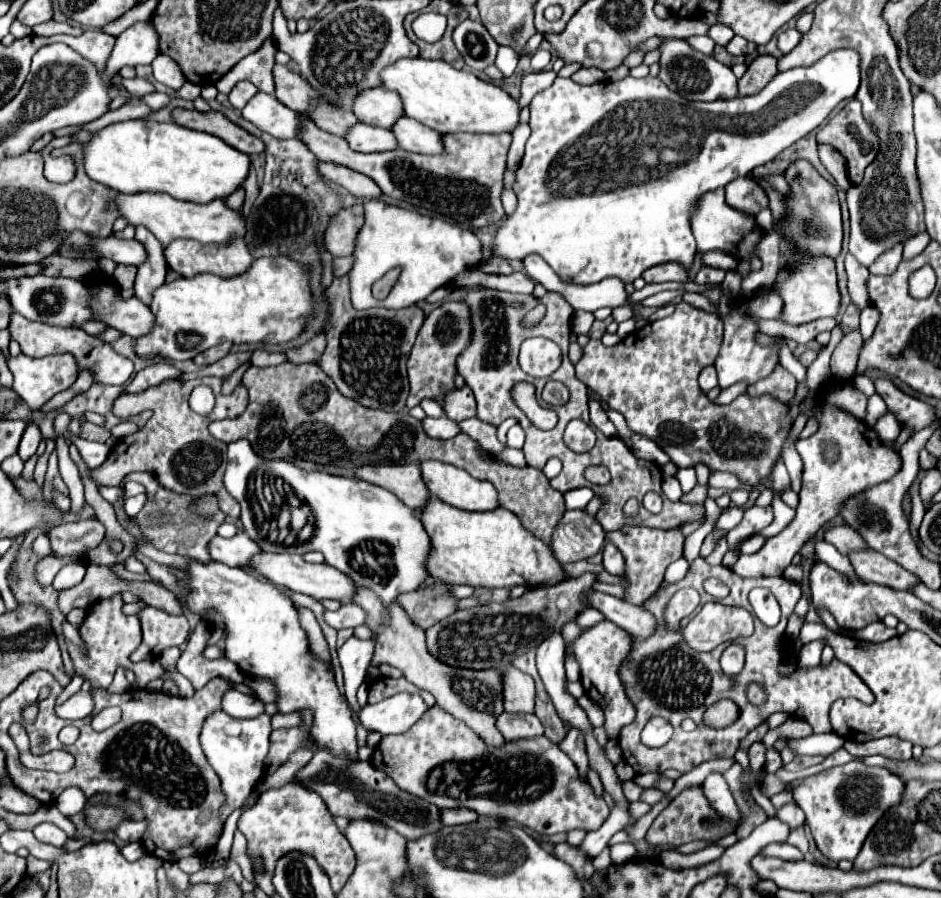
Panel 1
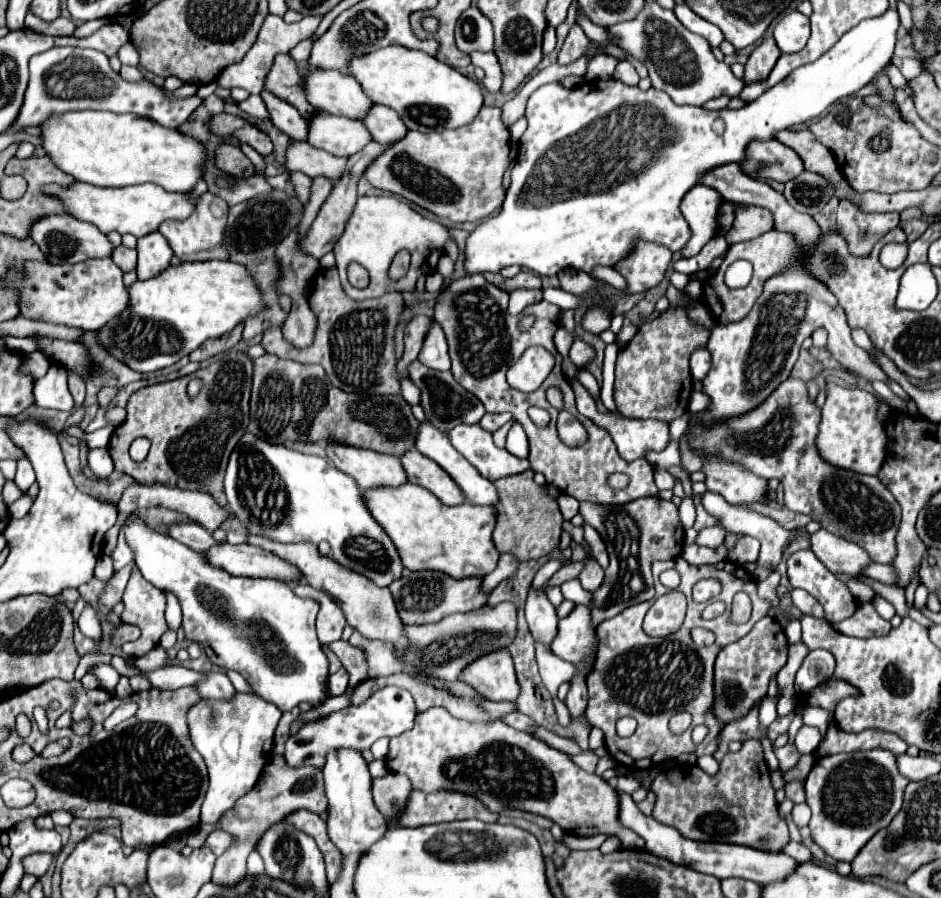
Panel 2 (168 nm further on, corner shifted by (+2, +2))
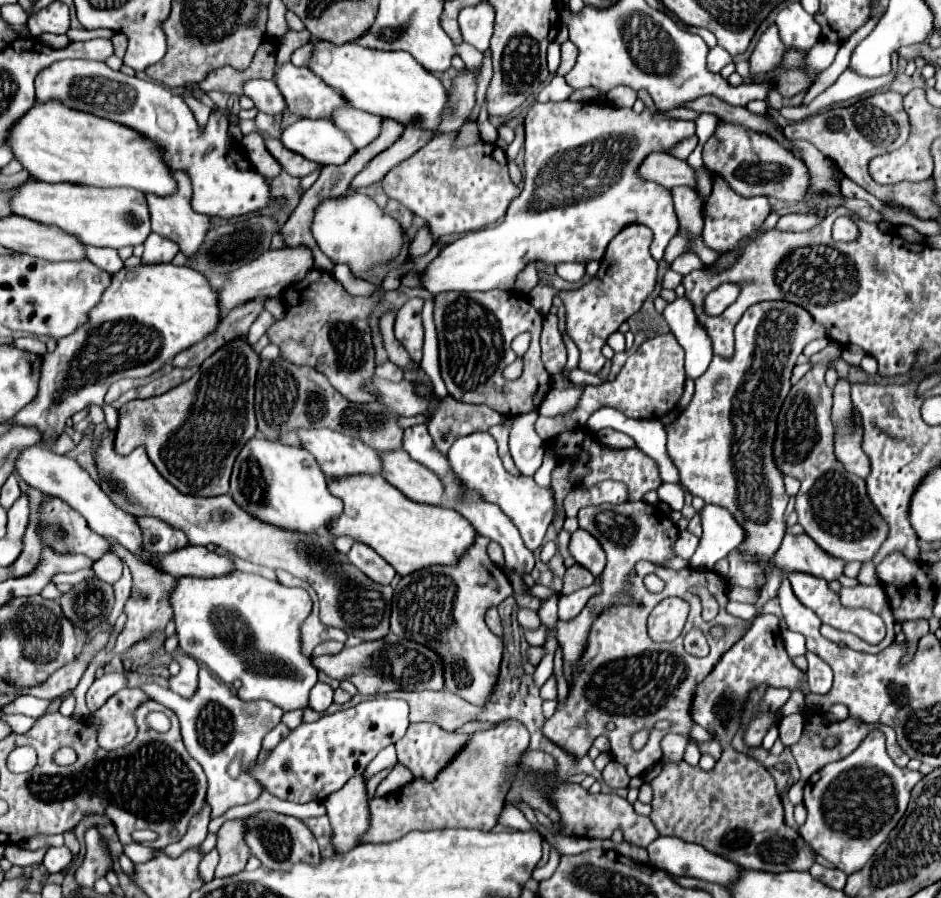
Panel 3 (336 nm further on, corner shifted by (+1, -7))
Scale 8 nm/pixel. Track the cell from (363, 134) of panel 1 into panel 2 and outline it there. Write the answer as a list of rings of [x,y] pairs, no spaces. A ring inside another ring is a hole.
[[[312,115],[308,121],[308,143],[324,149],[336,157],[350,157],[372,141],[368,129],[358,119],[344,119],[338,115]]]

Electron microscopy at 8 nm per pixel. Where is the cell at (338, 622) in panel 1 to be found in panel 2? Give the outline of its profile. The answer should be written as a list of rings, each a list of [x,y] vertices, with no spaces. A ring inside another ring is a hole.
[[[300,581],[300,583],[294,585],[294,593],[320,603],[320,611],[318,611],[318,617],[316,617],[316,631],[318,631],[318,639],[320,639],[322,645],[332,643],[332,641],[342,637],[346,619],[344,619],[340,607],[324,591],[314,589],[308,583]]]

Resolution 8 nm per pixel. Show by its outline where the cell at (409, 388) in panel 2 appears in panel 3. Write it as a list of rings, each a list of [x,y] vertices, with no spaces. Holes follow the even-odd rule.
[[[385,362],[385,364],[377,366],[377,378],[385,378],[385,380],[391,380],[391,382],[401,382],[403,372],[393,362]]]

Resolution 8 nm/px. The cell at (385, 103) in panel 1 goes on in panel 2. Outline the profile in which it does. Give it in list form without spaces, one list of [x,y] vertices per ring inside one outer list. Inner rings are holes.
[[[308,69],[302,75],[302,85],[308,103],[312,103],[318,113],[322,111],[350,119],[362,119],[372,105],[360,83],[340,71]]]

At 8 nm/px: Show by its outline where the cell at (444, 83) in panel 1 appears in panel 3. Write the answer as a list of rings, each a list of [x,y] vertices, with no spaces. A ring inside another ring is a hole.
[[[321,40],[315,46],[309,68],[359,110],[381,114],[401,126],[415,126],[431,132],[441,126],[441,112],[447,106],[449,94],[443,82],[425,70],[409,52],[369,50],[357,44],[333,46]]]

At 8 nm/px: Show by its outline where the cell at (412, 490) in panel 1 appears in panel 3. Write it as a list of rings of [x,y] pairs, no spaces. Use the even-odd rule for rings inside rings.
[[[329,428],[301,430],[301,432],[297,432],[297,436],[299,436],[303,448],[315,456],[315,460],[319,462],[325,476],[331,476],[337,480],[337,478],[355,476],[355,474],[381,474],[379,454],[373,448],[361,444],[361,440],[357,440],[357,438],[351,438],[347,434],[341,434],[341,432],[335,432]]]

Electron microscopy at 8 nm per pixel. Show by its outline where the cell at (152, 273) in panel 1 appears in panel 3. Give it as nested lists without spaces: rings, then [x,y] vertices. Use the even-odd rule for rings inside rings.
[[[151,234],[143,246],[145,246],[145,252],[141,256],[143,264],[165,264],[165,262],[171,262],[175,258],[175,254],[179,252],[177,244],[173,244],[171,240],[165,240],[157,234]]]

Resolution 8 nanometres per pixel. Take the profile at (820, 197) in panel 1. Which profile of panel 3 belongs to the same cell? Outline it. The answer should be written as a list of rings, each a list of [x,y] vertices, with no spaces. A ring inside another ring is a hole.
[[[721,122],[717,132],[703,146],[703,162],[713,168],[723,180],[741,196],[773,196],[777,200],[802,201],[809,187],[809,172],[805,164],[791,152],[781,148],[769,136],[737,128],[735,124]]]

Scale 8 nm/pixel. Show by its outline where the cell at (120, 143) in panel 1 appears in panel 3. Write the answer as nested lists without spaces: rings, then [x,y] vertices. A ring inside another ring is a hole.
[[[61,102],[35,104],[13,128],[9,144],[15,158],[41,182],[71,182],[97,188],[135,188],[145,194],[171,196],[177,192],[165,150],[133,128],[65,108]]]

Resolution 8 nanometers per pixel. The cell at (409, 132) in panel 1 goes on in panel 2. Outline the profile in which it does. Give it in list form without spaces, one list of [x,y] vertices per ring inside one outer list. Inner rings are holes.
[[[372,105],[368,109],[368,115],[364,115],[362,123],[364,127],[368,127],[368,133],[378,143],[396,143],[404,139],[408,131],[402,119],[396,115],[396,111],[384,105]]]

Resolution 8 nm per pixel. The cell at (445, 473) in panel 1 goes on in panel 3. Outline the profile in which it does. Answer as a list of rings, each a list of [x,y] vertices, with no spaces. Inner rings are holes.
[[[405,450],[381,454],[383,460],[383,478],[399,488],[407,498],[413,502],[423,502],[423,504],[433,504],[441,506],[443,504],[443,484],[423,464],[411,460],[411,456]]]

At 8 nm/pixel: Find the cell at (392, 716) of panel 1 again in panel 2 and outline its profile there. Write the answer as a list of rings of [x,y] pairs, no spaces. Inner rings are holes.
[[[384,687],[358,707],[350,705],[346,709],[334,711],[322,719],[302,725],[298,733],[288,737],[284,747],[284,761],[288,767],[312,765],[316,769],[324,769],[328,751],[354,749],[362,753],[370,749],[372,743],[378,741],[380,737],[398,737],[400,733],[408,731],[414,725],[414,717],[416,717],[416,707],[412,695],[400,687]]]

